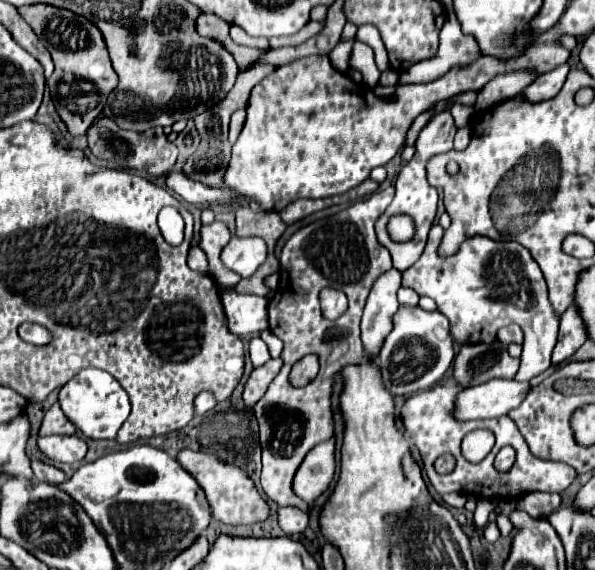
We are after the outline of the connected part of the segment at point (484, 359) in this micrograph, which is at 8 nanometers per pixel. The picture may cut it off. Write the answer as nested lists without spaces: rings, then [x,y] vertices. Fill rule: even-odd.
[[[501,342],[467,344],[453,360],[453,380],[461,388],[483,384],[493,378],[513,380],[519,368],[519,358],[511,358]]]

